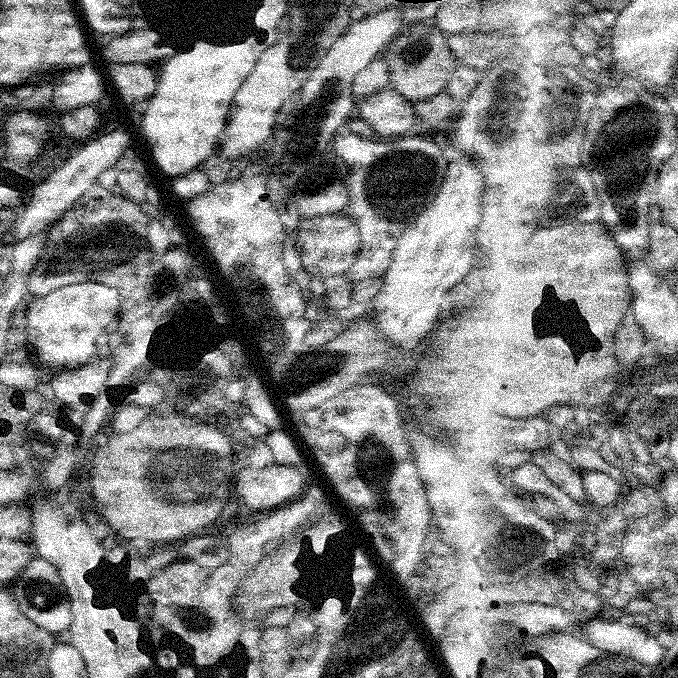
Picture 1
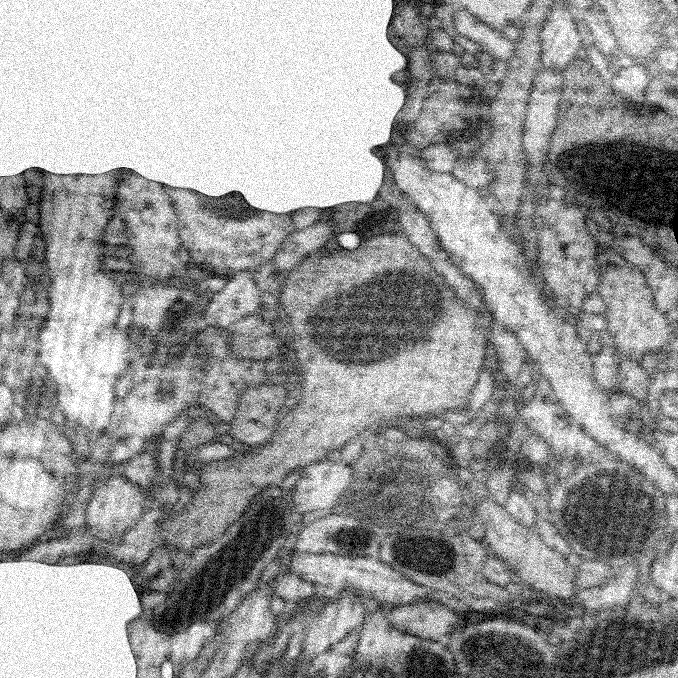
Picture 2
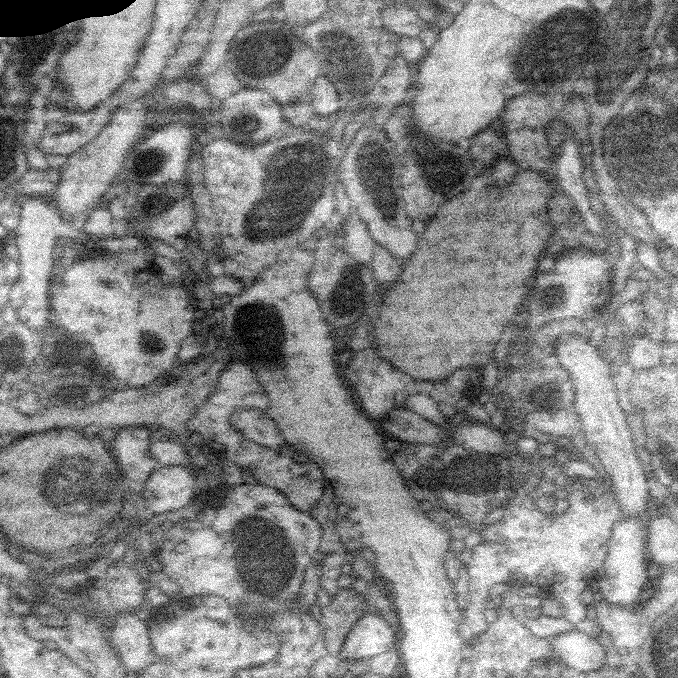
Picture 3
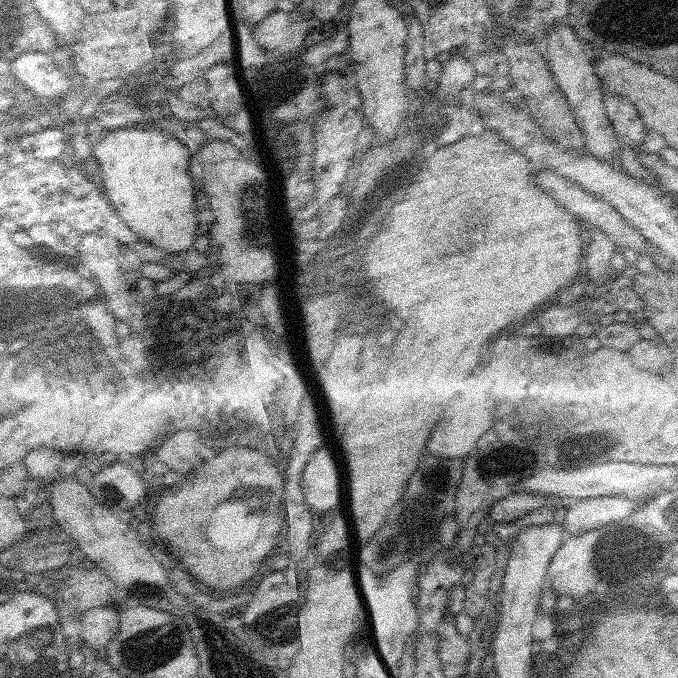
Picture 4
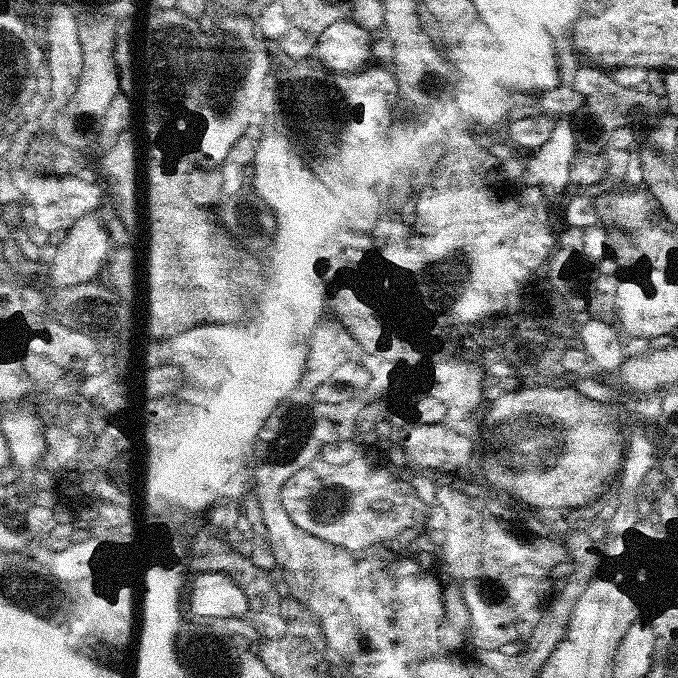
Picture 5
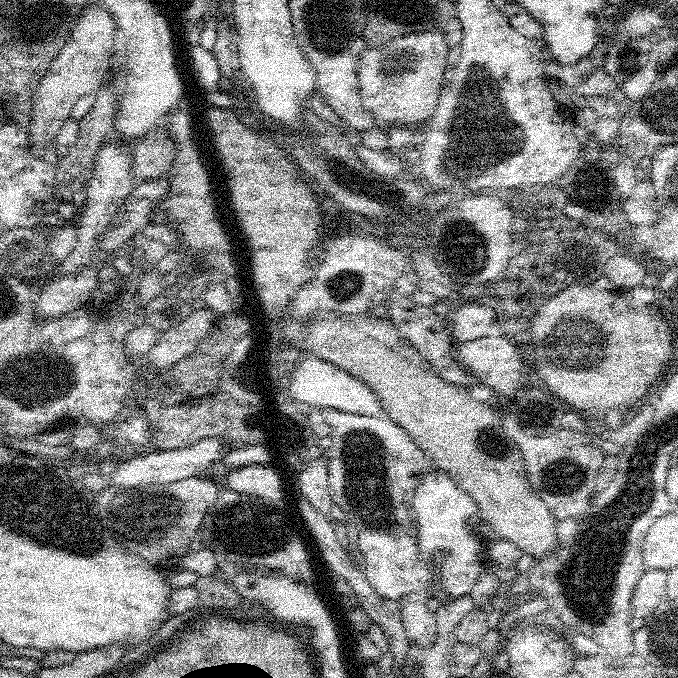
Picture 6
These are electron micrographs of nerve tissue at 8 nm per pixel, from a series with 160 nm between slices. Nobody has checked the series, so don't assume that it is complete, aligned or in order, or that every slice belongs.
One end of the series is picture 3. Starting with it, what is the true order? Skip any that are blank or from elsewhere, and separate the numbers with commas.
3, 5, 1, 6, 4, 2

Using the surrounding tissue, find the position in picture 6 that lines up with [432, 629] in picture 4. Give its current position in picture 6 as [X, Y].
[394, 557]

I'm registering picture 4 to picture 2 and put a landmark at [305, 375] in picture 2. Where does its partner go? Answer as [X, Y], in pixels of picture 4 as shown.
[403, 310]

